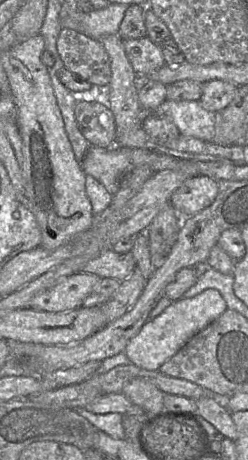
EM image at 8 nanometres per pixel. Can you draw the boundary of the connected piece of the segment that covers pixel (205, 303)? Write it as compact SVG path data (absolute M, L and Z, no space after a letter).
M206 289L193 297L172 302L157 317L148 320L128 342L124 351L129 362L147 370L158 370L191 337L215 321L227 308L226 301L216 289Z

